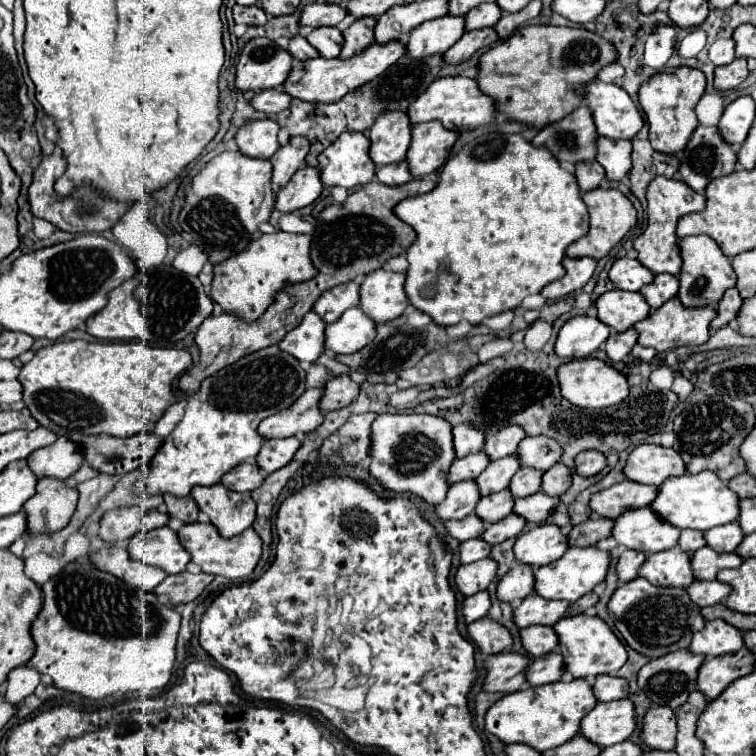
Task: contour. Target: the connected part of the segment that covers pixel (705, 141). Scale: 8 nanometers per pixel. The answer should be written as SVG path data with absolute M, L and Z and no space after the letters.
M698 126L684 150L680 174L684 182L700 192L714 178L726 176L736 168L734 148L722 140L716 126Z

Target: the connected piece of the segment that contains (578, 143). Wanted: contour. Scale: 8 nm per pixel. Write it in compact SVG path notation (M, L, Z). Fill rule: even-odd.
M578 106L572 114L554 124L546 124L532 140L534 146L546 146L550 152L566 164L578 164L596 158L594 120L588 106Z

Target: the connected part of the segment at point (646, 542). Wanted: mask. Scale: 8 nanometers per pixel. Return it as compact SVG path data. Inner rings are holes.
M638 508L624 512L614 520L612 538L618 546L628 550L652 554L662 552L678 544L680 530L662 522L650 508Z

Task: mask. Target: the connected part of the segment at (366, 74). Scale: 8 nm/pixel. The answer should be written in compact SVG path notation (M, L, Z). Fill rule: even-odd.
M388 42L384 46L372 44L368 46L362 54L350 58L350 60L340 60L340 58L314 58L314 60L294 60L292 70L284 82L284 90L302 102L336 102L350 90L360 88L362 84L370 82L372 78L380 76L384 70L388 70L400 56L404 54L404 44L400 42Z

